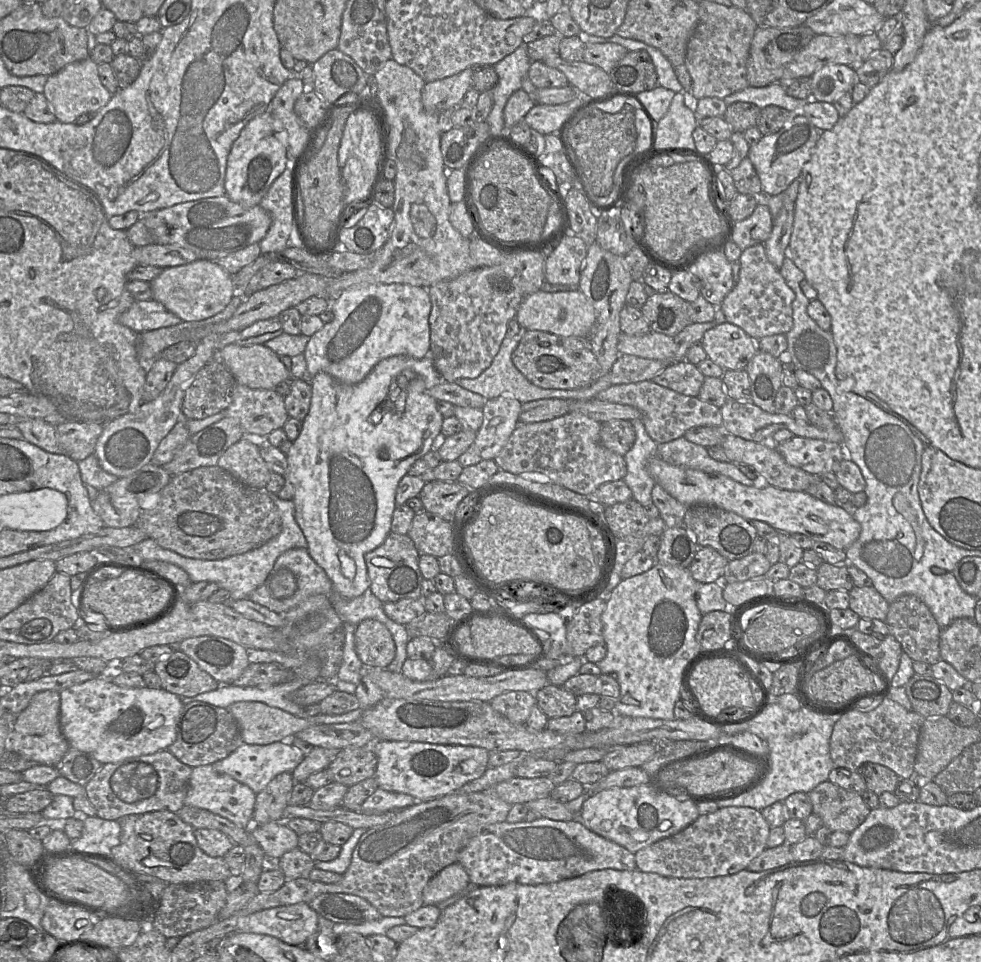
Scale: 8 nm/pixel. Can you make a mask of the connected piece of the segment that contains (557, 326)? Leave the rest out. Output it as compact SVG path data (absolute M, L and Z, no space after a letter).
M579 289L554 293L539 290L521 303L515 319L522 331L543 331L563 337L588 339L596 324L596 312Z

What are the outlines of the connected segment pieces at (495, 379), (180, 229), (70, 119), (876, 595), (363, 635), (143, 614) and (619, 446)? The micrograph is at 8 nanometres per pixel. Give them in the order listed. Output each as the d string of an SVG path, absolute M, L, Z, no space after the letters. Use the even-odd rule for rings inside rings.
M518 334L514 337L505 337L502 341L499 352L492 361L492 364L484 372L482 372L480 376L475 379L459 379L455 383L465 390L481 395L486 400L496 399L498 397L513 397L522 404L551 398L575 401L595 399L599 392L612 385L610 382L610 375L608 373L601 376L592 385L580 389L543 389L535 386L515 367L512 362L512 354L517 348L521 336L522 334Z
M226 195L179 203L141 215L154 244L177 244L194 252L199 259L216 260L260 242L272 218L260 205L243 206Z
M89 57L68 64L57 73L48 76L43 92L56 116L62 123L74 123L84 113L96 113L105 106L112 94L103 86L98 75L98 64Z
M854 586L849 591L849 608L862 619L885 621L889 603L873 586Z
M365 619L355 626L354 646L362 665L367 667L386 668L396 654L390 631L375 619Z
M103 567L94 573L79 607L80 622L88 622L85 614L97 614L114 626L129 626L149 620L163 612L175 597L174 589L166 582L134 571Z
M612 420L601 425L600 440L607 449L625 456L636 439L635 429L629 420Z

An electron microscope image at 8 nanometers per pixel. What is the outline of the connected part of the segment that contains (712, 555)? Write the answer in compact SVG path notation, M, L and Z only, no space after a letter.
M699 547L689 570L698 583L712 583L724 575L728 562L712 547Z

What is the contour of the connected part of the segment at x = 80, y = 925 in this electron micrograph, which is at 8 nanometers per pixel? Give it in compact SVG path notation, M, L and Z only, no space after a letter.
M50 901L41 920L44 931L61 942L84 940L84 934L95 925L95 918L78 907Z

